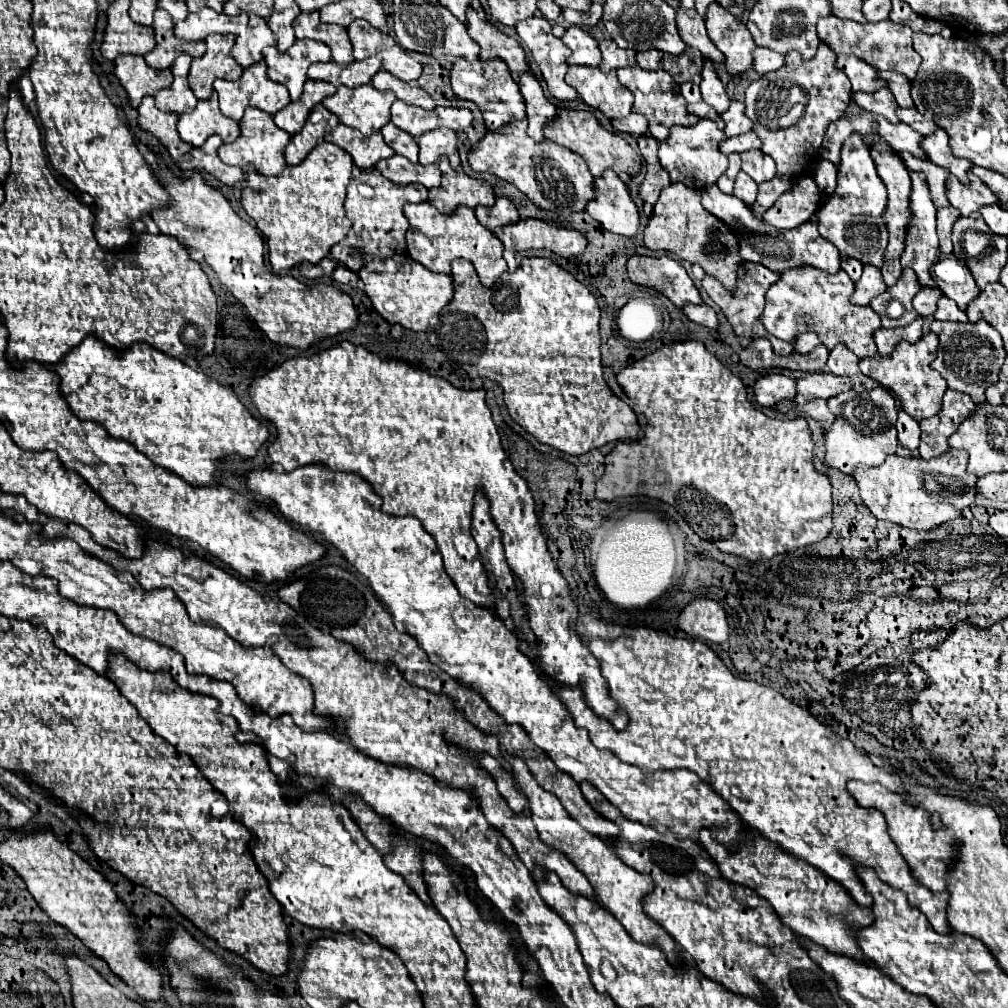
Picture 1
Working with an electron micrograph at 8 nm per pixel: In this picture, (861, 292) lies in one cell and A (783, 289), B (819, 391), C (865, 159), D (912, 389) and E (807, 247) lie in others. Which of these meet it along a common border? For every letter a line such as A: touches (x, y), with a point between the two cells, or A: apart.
A: touches (856, 303)
B: apart
C: touches (871, 266)
D: apart
E: apart

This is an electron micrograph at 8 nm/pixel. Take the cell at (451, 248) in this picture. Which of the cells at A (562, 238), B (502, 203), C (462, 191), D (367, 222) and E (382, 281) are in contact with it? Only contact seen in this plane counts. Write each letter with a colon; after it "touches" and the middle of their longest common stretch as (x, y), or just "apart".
A: touches (501, 242)
B: touches (481, 223)
C: touches (449, 212)
D: touches (408, 221)
E: touches (425, 266)

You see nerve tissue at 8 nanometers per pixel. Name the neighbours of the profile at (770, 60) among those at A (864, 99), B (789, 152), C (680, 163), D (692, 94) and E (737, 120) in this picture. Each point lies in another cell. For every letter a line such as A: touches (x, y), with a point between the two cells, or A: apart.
A: apart
B: touches (777, 68)
C: apart
D: apart
E: apart

